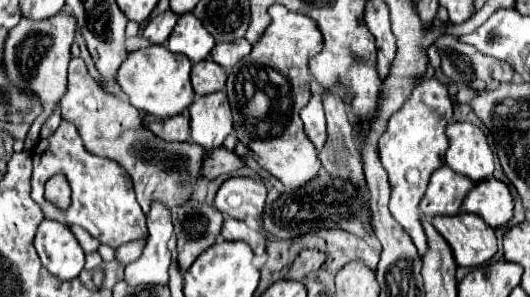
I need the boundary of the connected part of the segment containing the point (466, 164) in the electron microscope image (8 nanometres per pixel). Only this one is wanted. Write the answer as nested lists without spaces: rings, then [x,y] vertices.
[[[452,122],[446,128],[446,136],[450,142],[446,164],[454,172],[468,176],[472,182],[480,182],[492,176],[494,156],[484,132],[478,126],[470,122]]]

